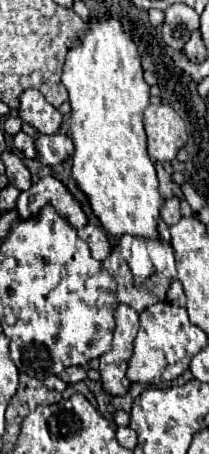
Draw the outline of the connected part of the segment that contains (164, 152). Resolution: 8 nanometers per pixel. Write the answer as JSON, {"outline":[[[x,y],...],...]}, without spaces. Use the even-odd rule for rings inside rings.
{"outline":[[[149,105],[145,109],[147,149],[153,161],[173,161],[187,141],[185,123],[169,105]]]}

